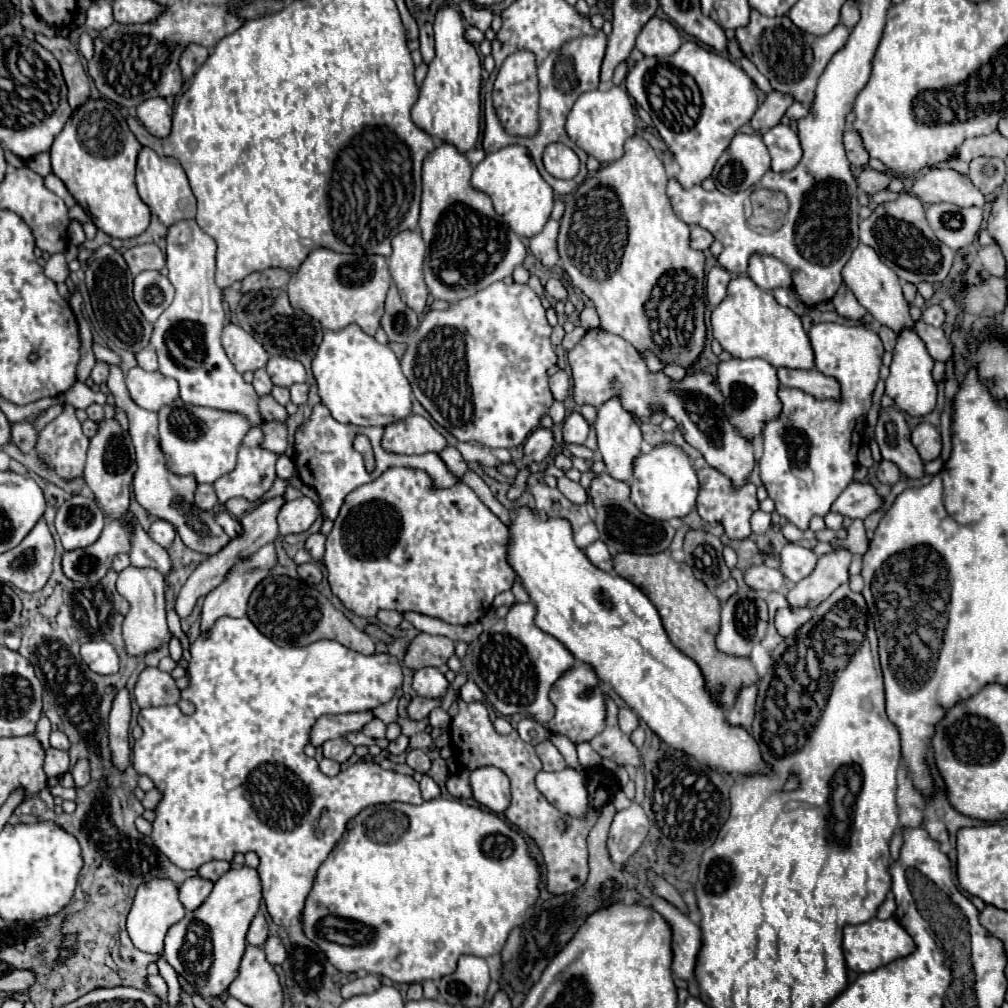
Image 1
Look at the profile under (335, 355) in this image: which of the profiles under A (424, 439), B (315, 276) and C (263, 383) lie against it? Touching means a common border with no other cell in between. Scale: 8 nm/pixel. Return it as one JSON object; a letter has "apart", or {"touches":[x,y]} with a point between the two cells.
{"A":{"touches":[399,421]},"B":{"touches":[348,325]},"C":"apart"}

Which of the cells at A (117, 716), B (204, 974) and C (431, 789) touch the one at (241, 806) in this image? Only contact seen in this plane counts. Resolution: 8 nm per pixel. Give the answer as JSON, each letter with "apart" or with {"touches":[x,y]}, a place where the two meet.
{"A":{"touches":[130,752]},"B":{"touches":[260,883]},"C":{"touches":[421,792]}}

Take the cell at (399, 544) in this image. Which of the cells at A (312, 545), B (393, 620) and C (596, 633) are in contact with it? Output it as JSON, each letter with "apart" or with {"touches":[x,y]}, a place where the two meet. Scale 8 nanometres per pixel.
{"A":{"touches":[324,549]},"B":{"touches":[388,609]},"C":{"touches":[508,552]}}

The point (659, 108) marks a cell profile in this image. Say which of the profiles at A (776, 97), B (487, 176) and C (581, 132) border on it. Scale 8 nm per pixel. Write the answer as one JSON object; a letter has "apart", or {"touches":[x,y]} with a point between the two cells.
{"A":{"touches":[755,111]},"B":"apart","C":{"touches":[629,96]}}

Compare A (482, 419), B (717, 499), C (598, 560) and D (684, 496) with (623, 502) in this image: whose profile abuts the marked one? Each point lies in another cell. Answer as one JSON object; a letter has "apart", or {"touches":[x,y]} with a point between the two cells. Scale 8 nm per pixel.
{"A":"apart","B":"apart","C":{"touches":[606,546]},"D":{"touches":[643,511]}}

